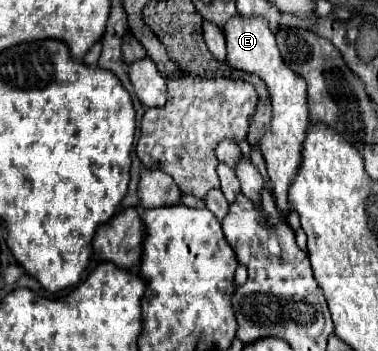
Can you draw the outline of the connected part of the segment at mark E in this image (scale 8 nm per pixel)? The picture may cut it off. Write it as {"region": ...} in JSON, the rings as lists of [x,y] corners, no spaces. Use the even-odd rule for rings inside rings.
{"region":[[[235,17],[231,23],[227,23],[225,39],[227,39],[227,63],[231,67],[237,67],[241,71],[253,73],[259,79],[265,81],[271,103],[273,103],[273,121],[267,133],[261,139],[261,153],[267,163],[267,173],[271,179],[271,191],[277,203],[277,209],[283,215],[283,221],[287,221],[289,213],[293,211],[291,201],[287,199],[287,191],[295,179],[295,169],[299,169],[301,163],[301,151],[303,151],[303,139],[307,137],[309,127],[309,111],[307,111],[307,83],[301,75],[291,71],[285,61],[281,59],[281,53],[277,49],[275,37],[269,31],[269,25],[263,19],[243,19]]]}

